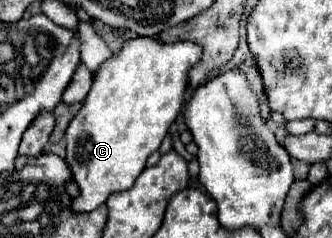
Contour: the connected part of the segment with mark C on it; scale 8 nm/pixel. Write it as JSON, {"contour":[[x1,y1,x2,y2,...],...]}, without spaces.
{"contour":[[137,36,127,38,121,50,99,66,93,86,65,134,67,164,81,190,71,204,75,212,91,212,109,194,133,186,145,168,145,160,159,148,171,124,181,114,189,70,201,56,203,48,195,42,165,44,159,38]]}

